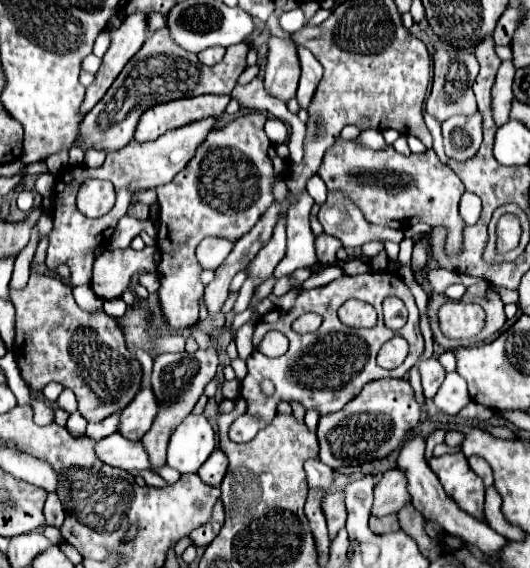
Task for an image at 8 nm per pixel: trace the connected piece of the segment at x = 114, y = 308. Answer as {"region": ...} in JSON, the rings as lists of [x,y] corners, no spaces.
{"region":[[[123,299],[119,301],[105,301],[105,313],[109,313],[111,317],[121,317],[127,311],[127,305]]]}

